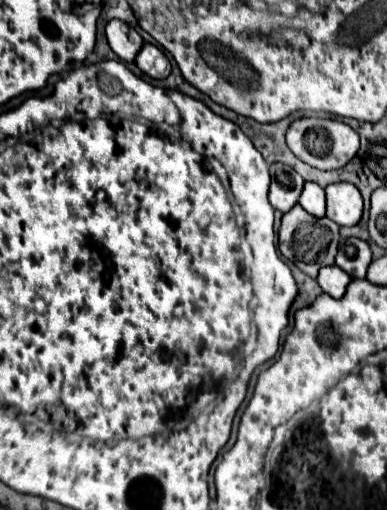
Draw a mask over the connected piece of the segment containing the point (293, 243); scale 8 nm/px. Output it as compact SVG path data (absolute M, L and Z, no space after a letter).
M294 205L288 213L282 215L282 225L280 225L280 231L278 231L278 249L300 271L304 271L310 277L316 277L320 267L334 265L336 247L338 247L338 241L340 241L338 229L340 227L334 221L330 221L328 217L322 217L322 219L312 217L300 205Z

